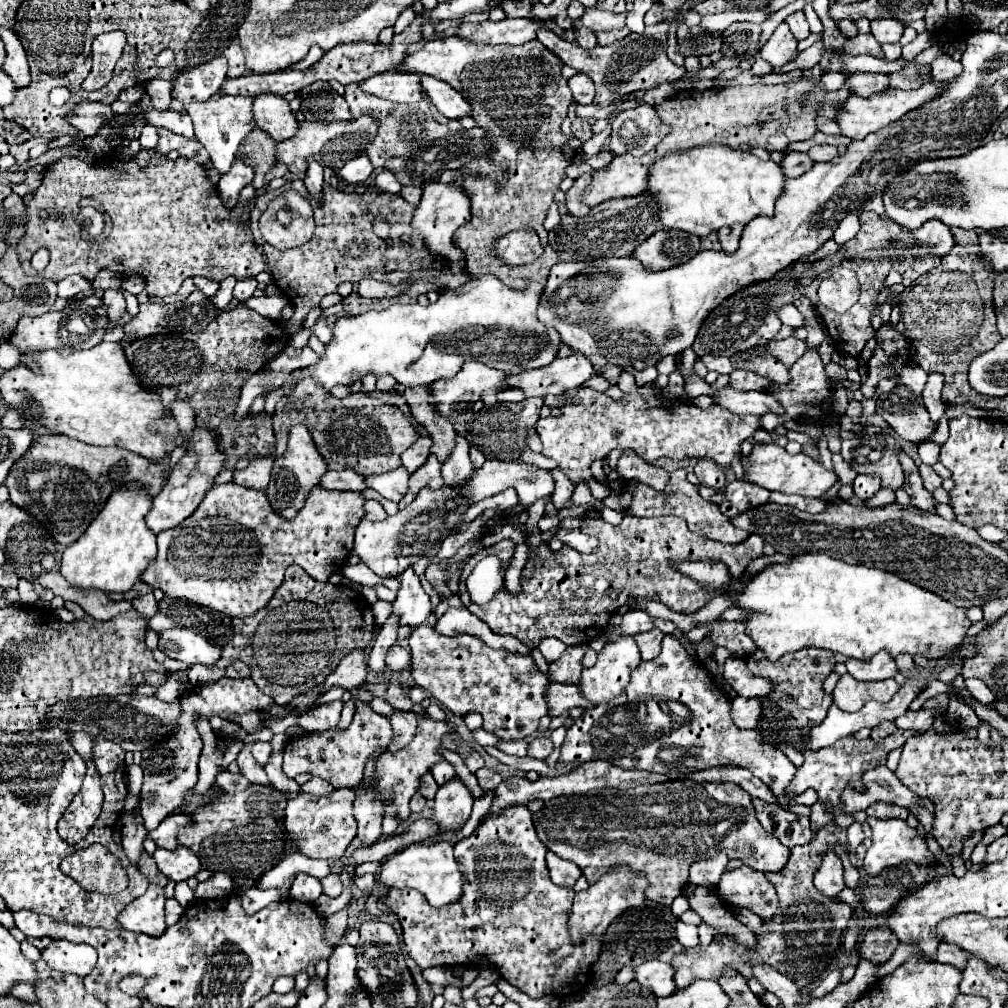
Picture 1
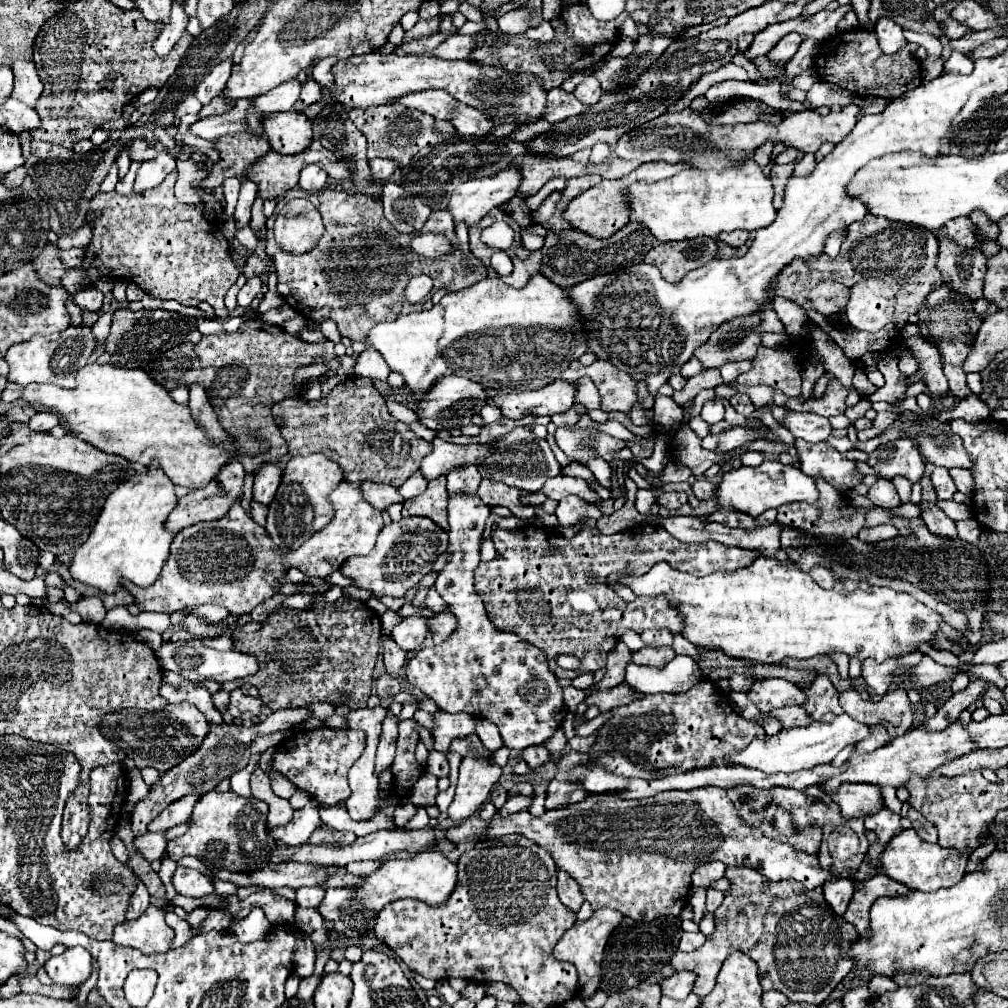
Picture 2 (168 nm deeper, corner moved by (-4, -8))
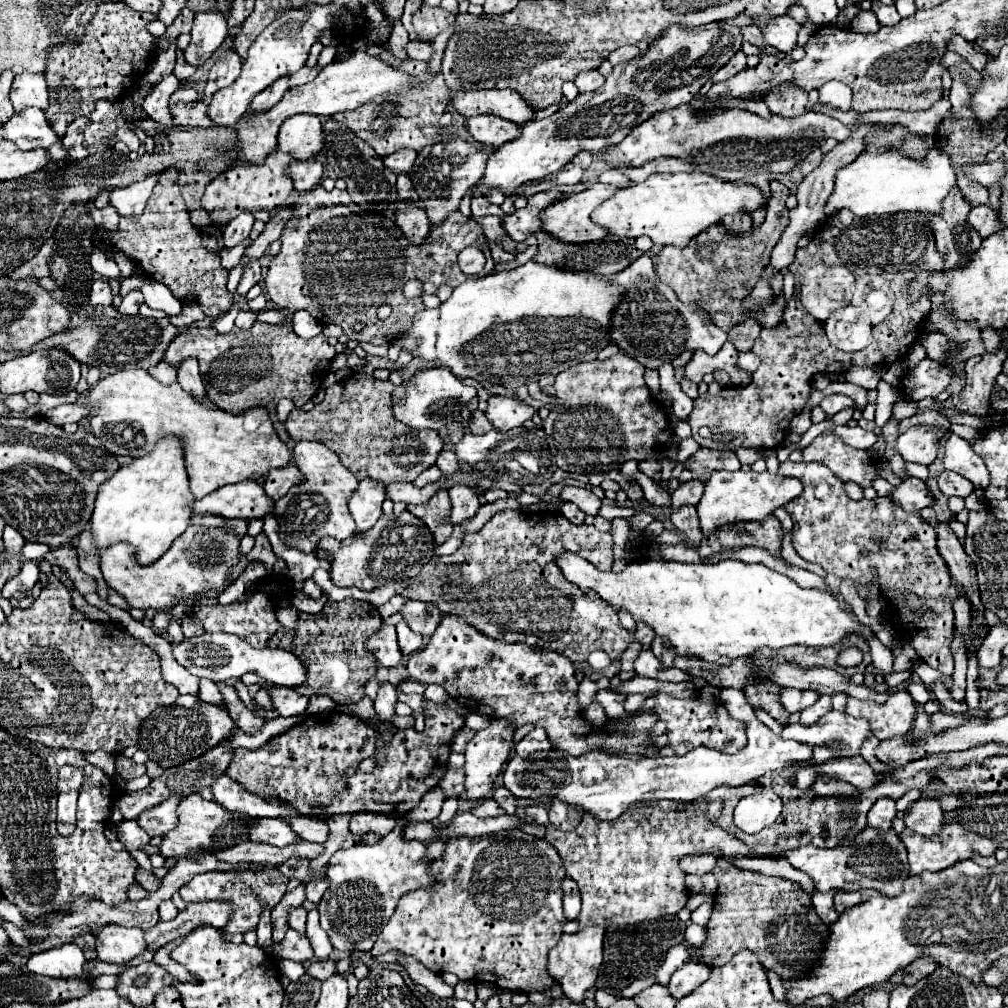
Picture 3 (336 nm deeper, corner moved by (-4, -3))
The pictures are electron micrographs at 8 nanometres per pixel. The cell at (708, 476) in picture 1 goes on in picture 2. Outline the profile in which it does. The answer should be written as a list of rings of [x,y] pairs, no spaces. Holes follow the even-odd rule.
[[[696,479],[694,485],[692,485],[692,493],[694,493],[694,497],[700,499],[700,501],[712,499],[712,497],[714,497],[714,491],[716,491],[716,487],[714,487],[708,479]]]

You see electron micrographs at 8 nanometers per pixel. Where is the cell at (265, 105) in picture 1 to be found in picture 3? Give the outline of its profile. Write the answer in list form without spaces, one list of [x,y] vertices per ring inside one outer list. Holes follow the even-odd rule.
[[[294,114],[286,118],[278,132],[278,150],[288,152],[294,160],[308,160],[314,154],[320,154],[324,148],[324,136],[322,136],[322,120],[314,114]]]

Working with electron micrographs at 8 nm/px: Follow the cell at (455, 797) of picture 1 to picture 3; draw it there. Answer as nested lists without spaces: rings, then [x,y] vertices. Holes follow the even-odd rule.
[[[492,720],[488,728],[480,730],[474,734],[474,738],[468,742],[466,746],[466,764],[464,764],[464,782],[466,782],[466,802],[476,804],[482,798],[488,798],[488,794],[492,792],[494,780],[500,774],[502,766],[508,760],[508,754],[512,750],[512,736],[514,730],[510,730],[510,722],[502,722],[502,720]]]

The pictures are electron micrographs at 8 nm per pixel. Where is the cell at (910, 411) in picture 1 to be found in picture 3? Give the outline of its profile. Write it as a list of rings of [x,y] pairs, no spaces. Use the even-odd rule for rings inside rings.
[[[946,432],[946,456],[944,456],[946,470],[962,474],[970,480],[976,488],[986,488],[990,484],[988,468],[982,458],[972,450],[972,446],[956,436],[954,432]]]

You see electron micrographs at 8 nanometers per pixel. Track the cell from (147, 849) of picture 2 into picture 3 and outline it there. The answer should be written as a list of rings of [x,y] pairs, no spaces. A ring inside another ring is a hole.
[[[122,820],[116,832],[118,832],[118,840],[124,846],[128,846],[128,850],[142,850],[146,844],[150,844],[150,836],[138,826],[136,820]]]

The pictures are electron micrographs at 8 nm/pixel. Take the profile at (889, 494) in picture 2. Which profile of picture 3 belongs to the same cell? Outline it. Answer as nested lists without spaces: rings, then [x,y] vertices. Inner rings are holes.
[[[906,478],[902,484],[894,486],[894,490],[888,494],[892,502],[902,506],[906,512],[918,512],[926,506],[934,504],[934,498],[926,490],[926,484],[918,478]]]

